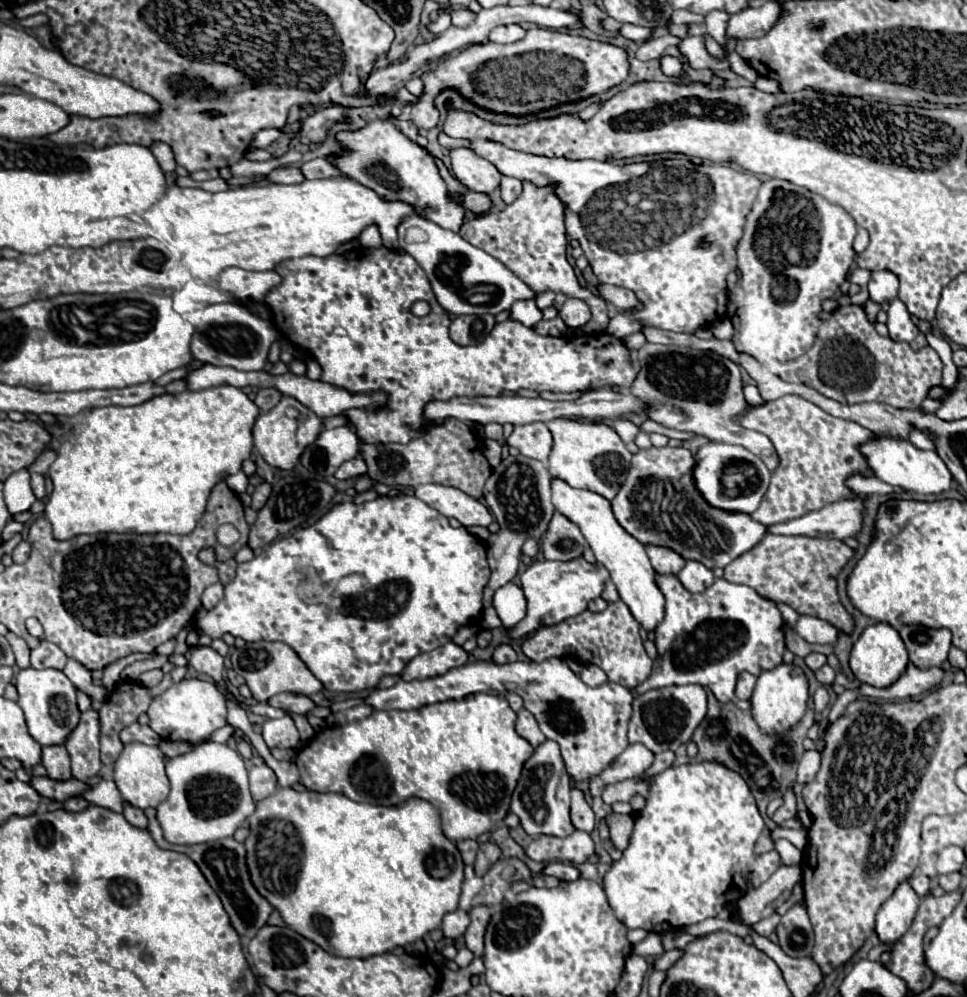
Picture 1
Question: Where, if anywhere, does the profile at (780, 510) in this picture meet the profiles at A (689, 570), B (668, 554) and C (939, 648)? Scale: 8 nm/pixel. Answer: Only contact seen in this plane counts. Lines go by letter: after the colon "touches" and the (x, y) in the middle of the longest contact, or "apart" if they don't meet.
A: apart
B: apart
C: apart

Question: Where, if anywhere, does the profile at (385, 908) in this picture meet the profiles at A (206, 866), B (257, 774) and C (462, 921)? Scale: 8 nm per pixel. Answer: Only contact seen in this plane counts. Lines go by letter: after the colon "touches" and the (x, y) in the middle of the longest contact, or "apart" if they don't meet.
A: touches (252, 881)
B: touches (268, 796)
C: touches (445, 914)

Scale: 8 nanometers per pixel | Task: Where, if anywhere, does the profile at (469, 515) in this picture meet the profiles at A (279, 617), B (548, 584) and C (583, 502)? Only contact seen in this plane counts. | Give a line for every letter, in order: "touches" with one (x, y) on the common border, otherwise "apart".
A: touches (430, 506)
B: apart
C: apart

